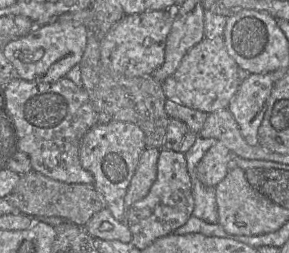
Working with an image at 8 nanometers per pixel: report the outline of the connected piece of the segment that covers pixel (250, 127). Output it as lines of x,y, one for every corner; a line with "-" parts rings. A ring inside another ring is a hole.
269,73
250,74
240,82
227,107
249,145
258,144
258,129
273,85

